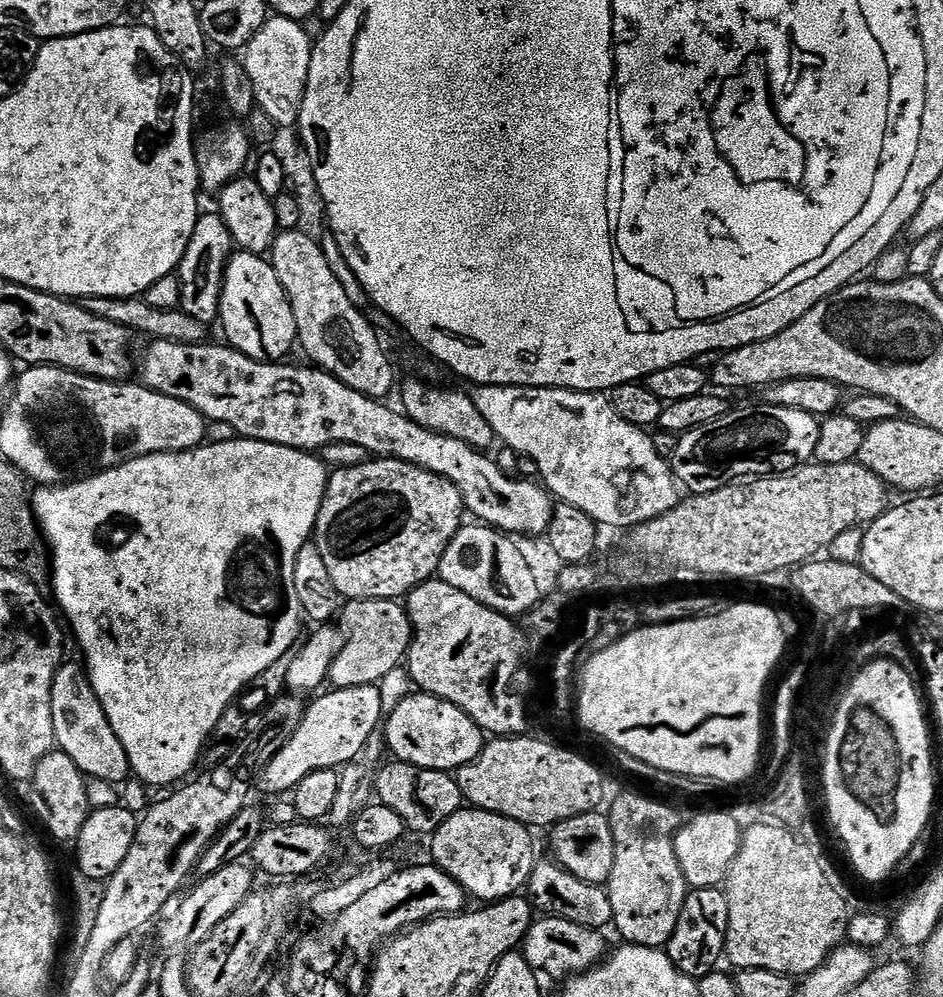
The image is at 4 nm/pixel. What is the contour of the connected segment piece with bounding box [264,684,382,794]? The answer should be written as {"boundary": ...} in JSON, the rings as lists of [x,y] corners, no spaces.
{"boundary":[[[362,684],[349,688],[333,687],[331,691],[318,697],[309,708],[307,705],[303,709],[298,723],[291,729],[292,737],[271,753],[272,761],[264,768],[264,784],[272,788],[268,790],[280,794],[285,790],[295,789],[297,782],[307,772],[312,772],[316,768],[335,769],[338,762],[345,759],[344,751],[356,739],[359,741],[366,737],[381,723],[382,699],[379,697],[376,684]]]}

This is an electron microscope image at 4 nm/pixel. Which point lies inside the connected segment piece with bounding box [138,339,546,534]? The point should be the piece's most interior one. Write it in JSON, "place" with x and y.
{"place":[286,404]}

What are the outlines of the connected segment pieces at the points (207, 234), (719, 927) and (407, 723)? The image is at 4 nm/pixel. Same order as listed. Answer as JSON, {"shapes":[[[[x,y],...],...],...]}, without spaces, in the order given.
{"shapes":[[[[215,211],[208,212],[195,221],[186,240],[180,260],[180,304],[185,312],[198,319],[205,326],[211,325],[220,315],[220,285],[226,259],[233,247],[232,236],[226,230],[224,219]]],[[[719,887],[692,888],[684,897],[684,905],[678,914],[678,922],[666,945],[668,956],[679,972],[695,977],[711,969],[716,959],[725,955],[724,939],[728,925],[728,907],[723,891]]],[[[409,694],[400,700],[394,712],[388,714],[383,721],[382,731],[387,751],[393,752],[391,755],[395,759],[404,760],[407,764],[419,768],[447,773],[474,759],[486,742],[485,733],[462,709],[454,706],[449,700],[439,700],[437,696],[427,694]]]]}

